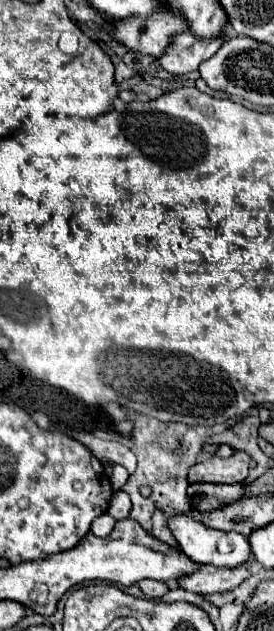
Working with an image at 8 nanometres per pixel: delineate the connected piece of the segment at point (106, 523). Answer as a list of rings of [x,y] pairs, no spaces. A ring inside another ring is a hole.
[[[103,513],[99,515],[93,523],[91,523],[91,531],[97,535],[97,537],[107,537],[115,527],[115,519],[109,515],[109,513]]]

